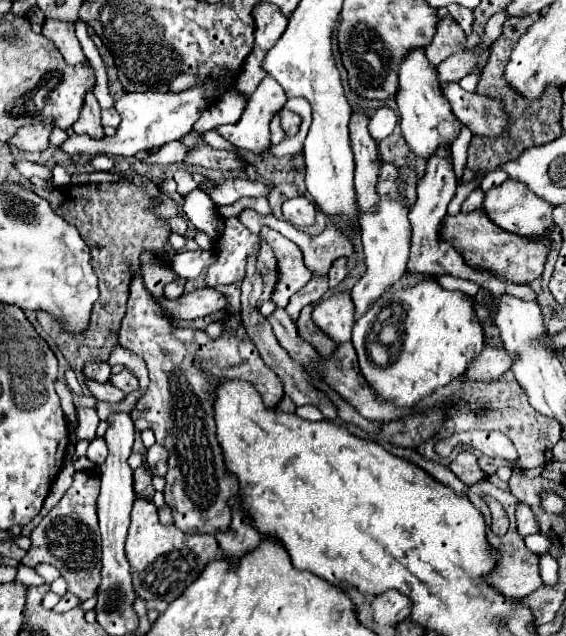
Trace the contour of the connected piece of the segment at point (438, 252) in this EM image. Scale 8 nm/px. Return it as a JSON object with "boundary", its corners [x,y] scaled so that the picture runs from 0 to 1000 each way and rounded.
{"boundary":[[[777,233],[777,239],[770,239],[770,245],[763,245],[763,252],[756,252],[753,274],[739,289],[739,314],[728,327],[728,333],[721,336],[724,355],[728,355],[728,371],[724,371],[728,387],[724,387],[724,409],[717,418],[717,431],[742,431],[742,434],[763,434],[763,437],[795,431],[795,434],[809,434],[809,437],[841,443],[848,453],[860,454],[878,469],[887,462],[903,462],[926,473],[947,475],[947,462],[935,448],[890,443],[859,426],[845,426],[823,418],[816,403],[809,403],[806,393],[799,390],[799,384],[774,374],[781,343],[788,340],[788,327],[806,305],[806,292],[809,292],[809,283],[802,277],[802,264],[799,264],[799,236]]]}

